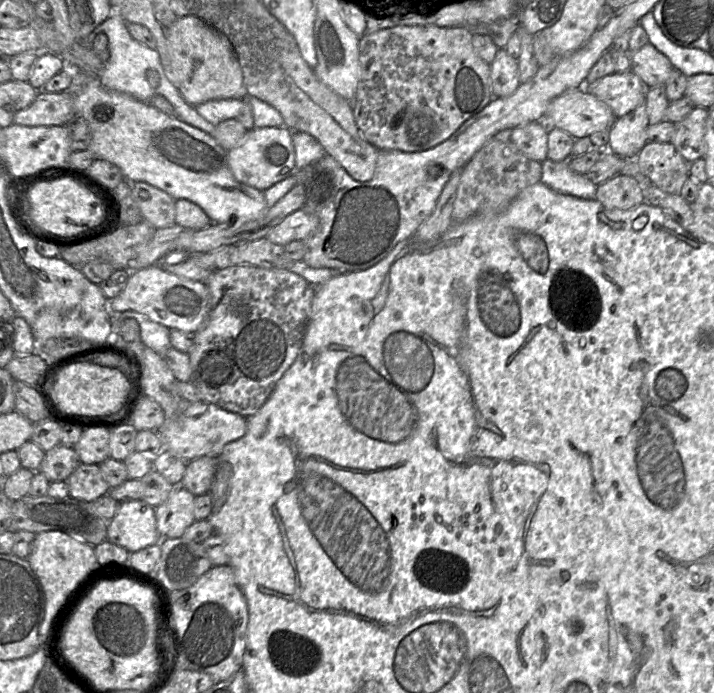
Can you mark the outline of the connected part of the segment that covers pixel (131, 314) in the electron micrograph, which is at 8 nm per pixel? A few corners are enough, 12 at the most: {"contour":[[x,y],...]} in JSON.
{"contour":[[133,310],[114,316],[136,320],[142,342],[155,352],[171,347],[171,330]]}

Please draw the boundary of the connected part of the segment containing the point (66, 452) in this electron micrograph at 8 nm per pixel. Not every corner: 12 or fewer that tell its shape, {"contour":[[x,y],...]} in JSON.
{"contour":[[73,446],[45,452],[36,472],[66,480],[80,464]]}

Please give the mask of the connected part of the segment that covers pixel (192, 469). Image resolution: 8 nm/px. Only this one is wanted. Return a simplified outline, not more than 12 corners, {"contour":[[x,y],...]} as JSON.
{"contour":[[217,456],[187,462],[181,485],[195,496],[209,493]]}

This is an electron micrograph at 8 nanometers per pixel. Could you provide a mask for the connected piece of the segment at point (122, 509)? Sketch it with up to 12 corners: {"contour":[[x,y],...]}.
{"contour":[[120,503],[107,540],[129,553],[159,544],[155,508]]}

